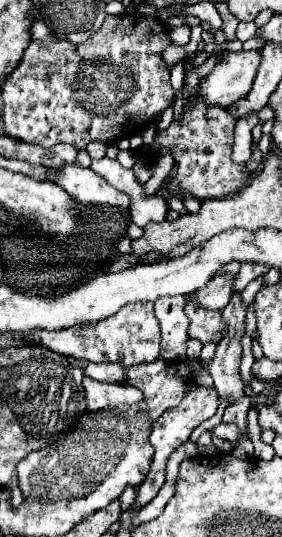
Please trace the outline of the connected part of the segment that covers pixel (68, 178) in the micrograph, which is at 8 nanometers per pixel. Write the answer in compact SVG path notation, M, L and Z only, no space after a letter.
M66 164L56 172L56 184L82 204L108 204L124 210L130 208L130 198L124 196L124 192L112 188L106 180L100 178L100 174L92 172L90 168Z

